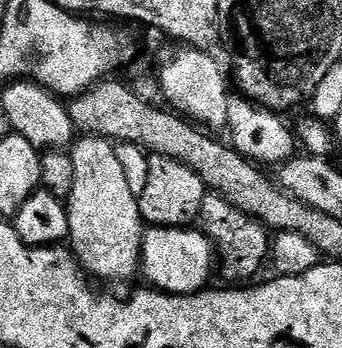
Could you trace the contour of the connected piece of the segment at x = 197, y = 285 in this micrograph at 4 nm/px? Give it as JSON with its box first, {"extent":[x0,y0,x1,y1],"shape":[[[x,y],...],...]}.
{"extent":[140,226,215,295],"shape":[[[150,226],[141,240],[140,274],[145,274],[146,284],[171,295],[194,295],[202,290],[215,267],[215,251],[204,234],[197,229],[184,227]]]}

